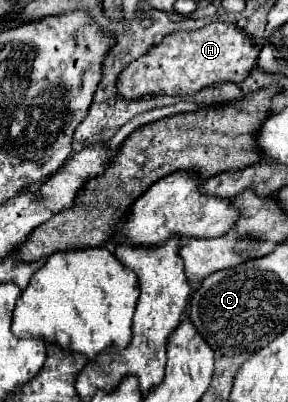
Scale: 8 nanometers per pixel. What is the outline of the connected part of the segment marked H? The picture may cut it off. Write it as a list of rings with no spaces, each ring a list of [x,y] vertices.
[[[210,23],[196,31],[176,31],[164,37],[164,41],[156,47],[152,47],[146,55],[132,61],[120,75],[118,75],[118,95],[126,101],[142,99],[146,95],[196,95],[202,89],[216,85],[216,83],[240,83],[248,77],[248,73],[254,69],[258,59],[260,45],[254,43],[250,37],[246,37],[244,31],[236,29],[230,23]]]

